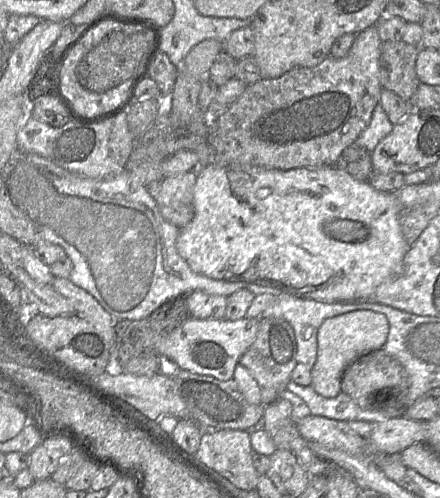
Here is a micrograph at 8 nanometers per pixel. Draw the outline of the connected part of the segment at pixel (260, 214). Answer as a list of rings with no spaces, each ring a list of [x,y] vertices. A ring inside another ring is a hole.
[[[210,163],[197,173],[193,204],[194,216],[189,223],[180,227],[176,242],[178,253],[193,271],[218,280],[271,286],[297,297],[324,303],[362,302],[358,300],[371,295],[383,282],[401,271],[403,259],[411,247],[402,233],[399,222],[401,204],[395,193],[379,192],[369,182],[356,180],[335,166],[277,170],[262,167],[229,168]]]

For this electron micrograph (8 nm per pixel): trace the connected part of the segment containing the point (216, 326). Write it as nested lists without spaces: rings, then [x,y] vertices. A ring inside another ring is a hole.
[[[189,316],[156,342],[156,352],[180,368],[221,380],[232,379],[239,358],[255,339],[258,318],[198,319]]]

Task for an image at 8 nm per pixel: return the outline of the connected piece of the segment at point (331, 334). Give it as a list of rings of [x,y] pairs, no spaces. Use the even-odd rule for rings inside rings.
[[[356,310],[327,318],[317,332],[317,359],[312,367],[311,386],[321,396],[334,398],[341,393],[344,371],[359,357],[382,349],[388,336],[385,315],[372,310]]]

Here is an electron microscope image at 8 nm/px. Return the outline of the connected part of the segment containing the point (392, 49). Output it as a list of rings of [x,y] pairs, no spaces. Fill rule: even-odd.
[[[383,41],[380,48],[379,72],[382,88],[409,101],[420,81],[415,64],[422,47],[400,41]]]

